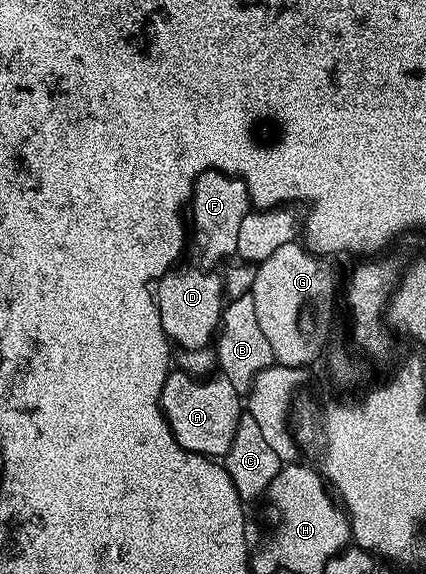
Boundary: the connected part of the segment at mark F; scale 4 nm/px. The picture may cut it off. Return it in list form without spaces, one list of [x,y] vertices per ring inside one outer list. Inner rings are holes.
[[[201,171],[194,179],[194,187],[190,191],[188,223],[194,226],[194,243],[202,250],[201,266],[206,269],[217,268],[221,259],[238,251],[240,224],[244,217],[252,210],[250,204],[251,188],[247,187],[243,179],[236,179],[233,175],[225,175],[222,171]]]

